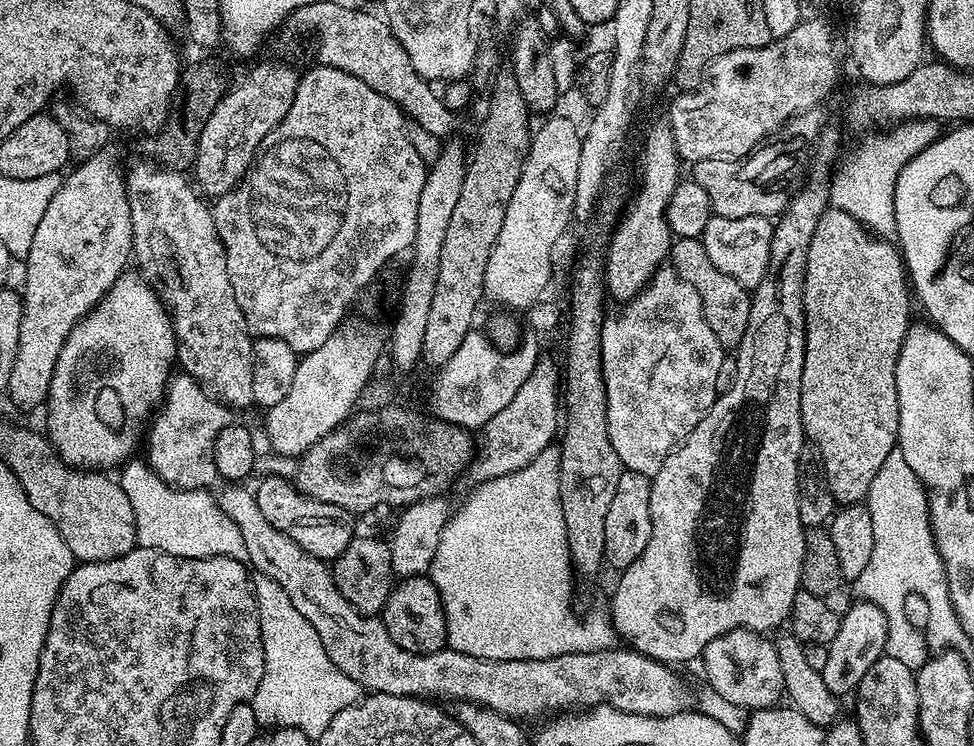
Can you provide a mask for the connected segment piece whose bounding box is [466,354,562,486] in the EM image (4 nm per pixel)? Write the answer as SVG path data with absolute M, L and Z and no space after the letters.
M544 354L540 356L533 373L519 387L518 394L515 394L510 404L484 425L484 444L482 440L478 455L468 466L467 479L472 479L471 483L479 486L487 480L502 478L514 470L522 470L522 466L534 462L534 458L538 458L542 450L553 447L561 424L562 368Z

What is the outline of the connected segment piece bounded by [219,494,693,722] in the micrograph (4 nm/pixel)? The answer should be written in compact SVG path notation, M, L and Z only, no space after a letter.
M255 495L248 496L223 496L219 497L220 508L226 515L233 520L238 526L238 530L242 534L242 542L246 542L246 554L248 555L247 563L251 565L256 572L266 574L266 578L274 578L274 582L278 582L278 586L282 586L282 590L286 590L290 602L294 602L294 606L298 609L298 614L302 614L302 618L306 618L306 622L310 622L310 626L314 626L314 630L318 634L318 638L322 638L322 646L326 650L326 654L330 654L330 662L334 662L334 666L338 666L338 670L342 670L342 674L346 674L348 678L354 678L354 682L360 685L361 689L367 690L369 693L385 692L386 694L394 694L395 696L418 696L421 698L440 698L436 696L449 696L452 702L469 700L471 704L480 704L484 708L494 710L498 714L508 716L517 722L525 722L524 720L536 720L539 716L547 717L549 714L564 714L569 710L579 706L584 710L591 710L598 704L608 704L611 708L617 708L623 712L630 714L642 714L643 716L669 716L675 712L682 712L693 707L692 696L688 692L684 692L684 684L675 676L673 669L669 665L661 664L658 660L652 660L649 656L643 656L642 653L633 650L628 646L617 646L607 648L606 650L598 650L597 652L575 652L574 654L562 654L558 658L550 658L549 660L491 660L490 658L474 658L470 654L462 654L453 648L444 647L437 652L431 652L425 656L419 656L417 652L410 650L402 650L402 646L398 646L398 642L394 642L394 638L390 638L390 634L386 630L383 619L375 616L363 616L358 610L354 610L354 606L350 606L350 602L346 602L346 598L342 598L342 594L338 590L338 586L332 577L332 569L327 563L318 558L314 558L310 554L306 554L306 550L302 550L302 546L298 546L298 542L290 542L290 538L286 538L286 534L282 534L282 530L274 530L274 526L270 526L270 522L262 514L262 510L258 510L258 502Z

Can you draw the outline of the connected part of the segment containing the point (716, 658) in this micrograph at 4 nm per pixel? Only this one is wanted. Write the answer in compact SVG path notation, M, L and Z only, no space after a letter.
M735 628L714 638L702 657L704 672L708 675L707 687L726 698L726 702L745 710L779 705L785 695L782 662L778 660L775 643L768 639L767 635L748 628Z

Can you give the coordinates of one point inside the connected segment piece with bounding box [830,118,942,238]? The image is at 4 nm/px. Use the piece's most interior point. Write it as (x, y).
(864, 186)

